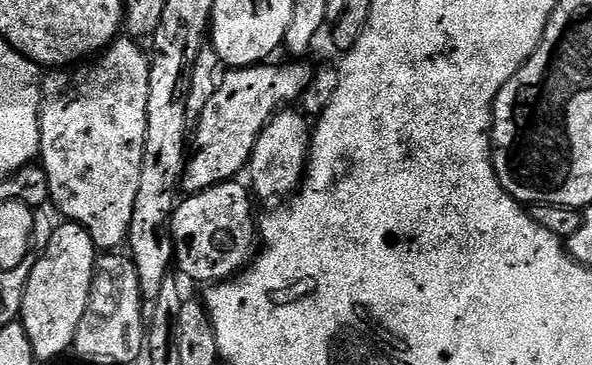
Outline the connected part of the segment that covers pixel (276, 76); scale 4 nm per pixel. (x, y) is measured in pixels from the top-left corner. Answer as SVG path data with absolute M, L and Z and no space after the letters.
M288 60L284 66L267 66L271 64L260 64L257 66L240 66L238 68L231 68L222 75L221 81L219 83L219 90L213 96L213 100L209 100L209 104L205 104L205 112L201 112L201 120L194 123L193 133L189 138L189 153L187 155L187 173L183 176L183 181L181 183L182 189L186 191L187 194L200 194L202 190L208 190L213 188L217 184L222 182L232 181L239 173L246 171L248 169L249 163L251 161L251 153L253 148L257 144L257 136L261 136L261 132L267 127L267 123L275 117L276 113L284 108L290 107L292 104L298 103L302 99L303 93L306 92L307 86L311 82L312 77L312 67L307 67L303 60Z

